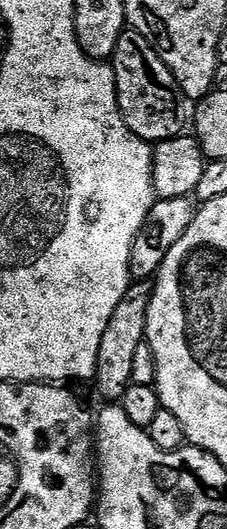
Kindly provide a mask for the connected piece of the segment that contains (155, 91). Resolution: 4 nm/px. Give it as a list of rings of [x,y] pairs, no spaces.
[[[125,28],[123,35],[118,39],[118,47],[112,52],[110,64],[116,76],[116,98],[120,108],[120,117],[126,123],[126,127],[135,137],[149,143],[169,141],[171,137],[181,136],[184,129],[184,105],[186,98],[178,87],[178,79],[162,63],[162,59],[156,54],[156,48],[137,29]]]

